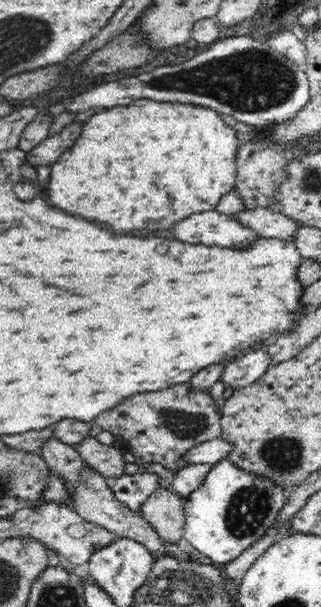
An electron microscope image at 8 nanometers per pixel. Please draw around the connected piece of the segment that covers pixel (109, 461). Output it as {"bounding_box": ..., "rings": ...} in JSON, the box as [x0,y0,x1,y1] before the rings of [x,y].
{"bounding_box":[75,438,125,479],"rings":[[[86,438],[82,443],[75,445],[76,451],[89,466],[97,470],[107,479],[116,478],[125,474],[124,451],[113,446],[99,443],[97,438]]]}

